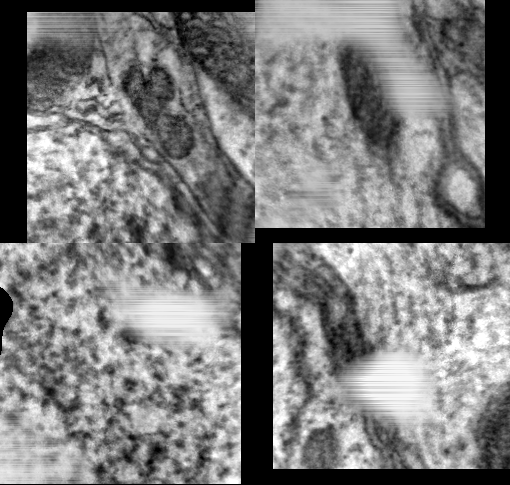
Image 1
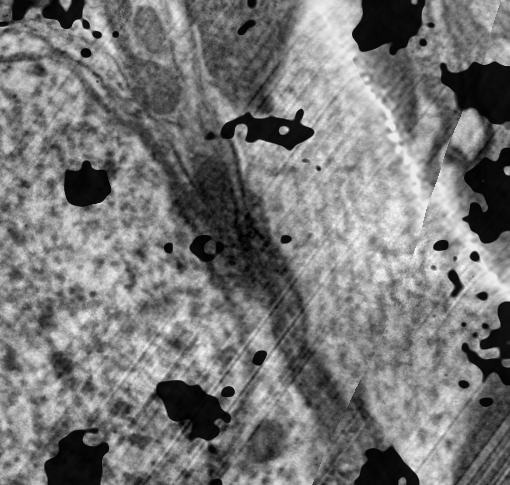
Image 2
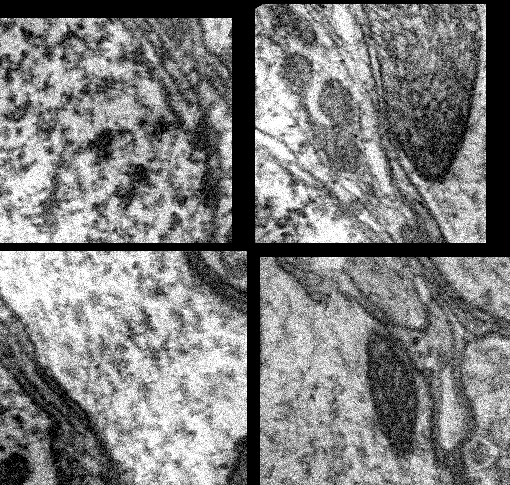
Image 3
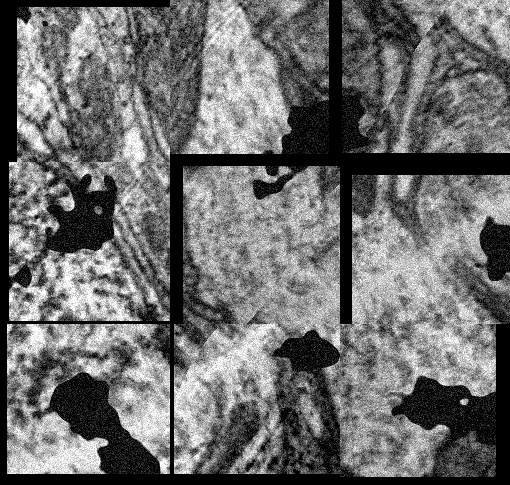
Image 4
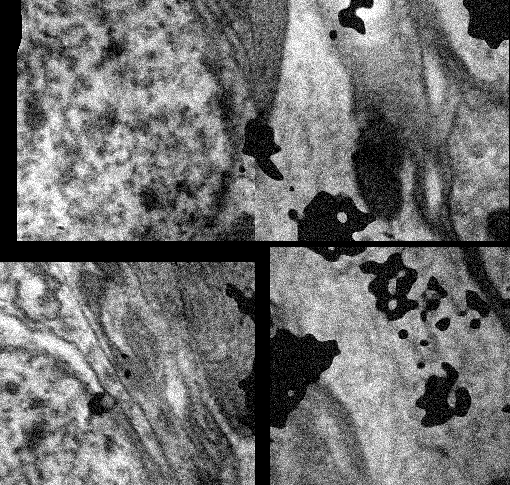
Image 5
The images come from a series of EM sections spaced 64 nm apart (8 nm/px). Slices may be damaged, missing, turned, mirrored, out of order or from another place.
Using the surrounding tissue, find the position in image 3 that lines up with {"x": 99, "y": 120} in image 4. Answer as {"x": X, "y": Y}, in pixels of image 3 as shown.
{"x": 340, "y": 134}

